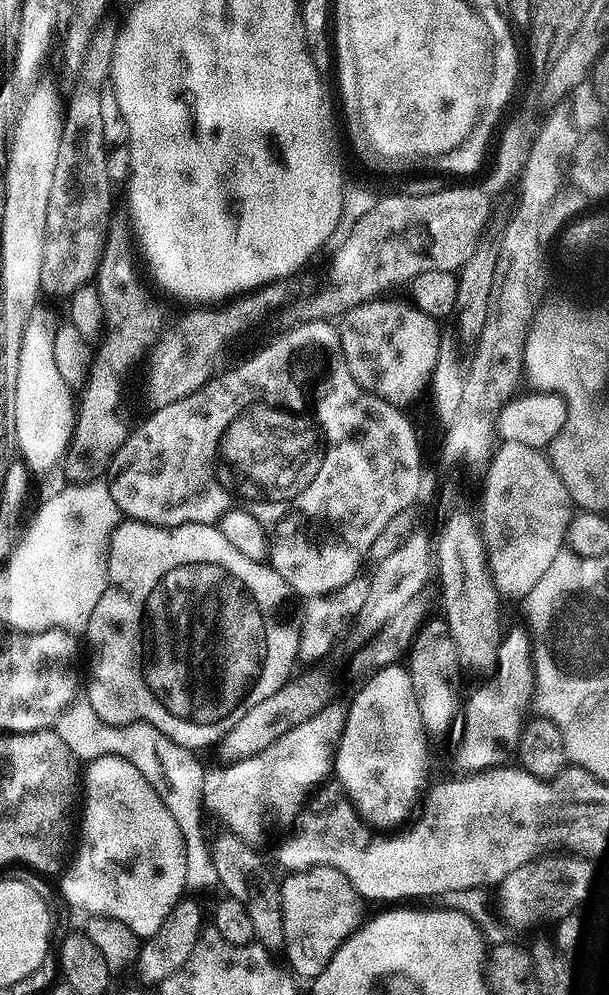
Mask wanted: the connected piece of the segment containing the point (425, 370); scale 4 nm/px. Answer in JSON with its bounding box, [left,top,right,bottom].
[338,298,442,406]

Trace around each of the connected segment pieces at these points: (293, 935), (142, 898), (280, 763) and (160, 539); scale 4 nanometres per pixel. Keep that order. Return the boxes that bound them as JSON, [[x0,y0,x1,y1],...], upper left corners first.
[[278,866,361,978],[60,756,185,938],[203,718,334,840],[87,519,290,750]]

